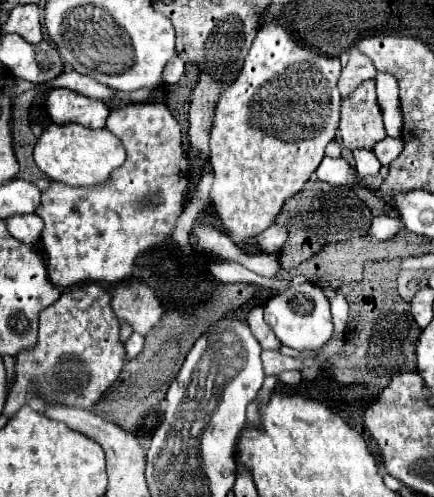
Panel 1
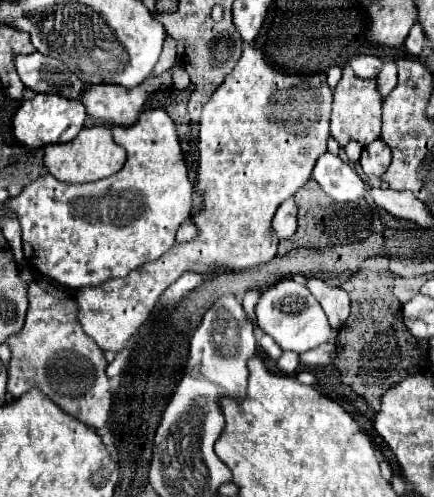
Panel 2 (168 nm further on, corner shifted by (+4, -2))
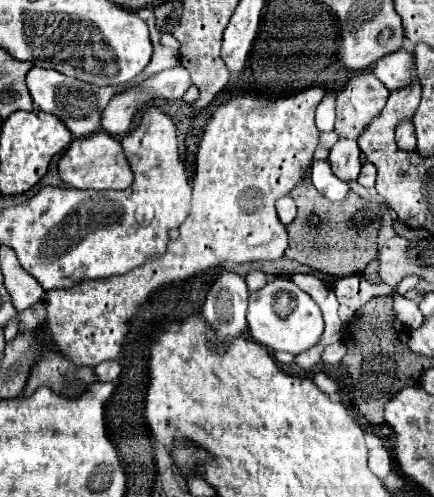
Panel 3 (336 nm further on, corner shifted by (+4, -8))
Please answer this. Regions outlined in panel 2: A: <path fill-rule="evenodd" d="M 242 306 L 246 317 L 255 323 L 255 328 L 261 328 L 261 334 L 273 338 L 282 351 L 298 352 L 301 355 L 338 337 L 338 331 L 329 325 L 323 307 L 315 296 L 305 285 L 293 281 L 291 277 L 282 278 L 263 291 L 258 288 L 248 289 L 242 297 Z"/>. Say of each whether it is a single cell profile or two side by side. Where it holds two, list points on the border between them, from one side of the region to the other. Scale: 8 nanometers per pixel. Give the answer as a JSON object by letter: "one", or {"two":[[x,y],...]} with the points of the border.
{"A":{"two":[[261,291],[254,305],[255,323]]}}

